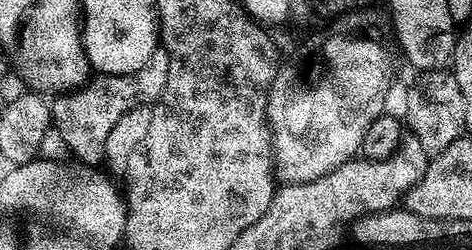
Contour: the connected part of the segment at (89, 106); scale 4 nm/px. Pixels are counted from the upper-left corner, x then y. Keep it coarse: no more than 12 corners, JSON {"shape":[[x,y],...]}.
{"shape":[[165,50],[133,80],[101,79],[63,109],[76,156],[100,166],[131,108],[155,106],[172,81]]}

